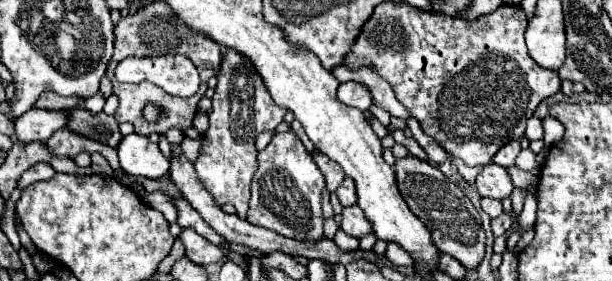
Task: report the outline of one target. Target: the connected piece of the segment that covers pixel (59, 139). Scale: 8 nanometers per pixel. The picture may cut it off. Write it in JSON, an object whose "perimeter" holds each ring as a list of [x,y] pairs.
{"perimeter":[[[65,128],[57,130],[47,142],[45,142],[47,150],[53,154],[53,156],[67,156],[67,158],[75,158],[79,152],[87,152],[87,154],[93,154],[93,152],[99,152],[107,158],[107,162],[111,164],[111,168],[115,172],[123,172],[119,162],[117,162],[117,152],[115,148],[111,146],[105,146],[101,142],[93,142],[89,138],[81,138],[79,134],[73,134]]]}

